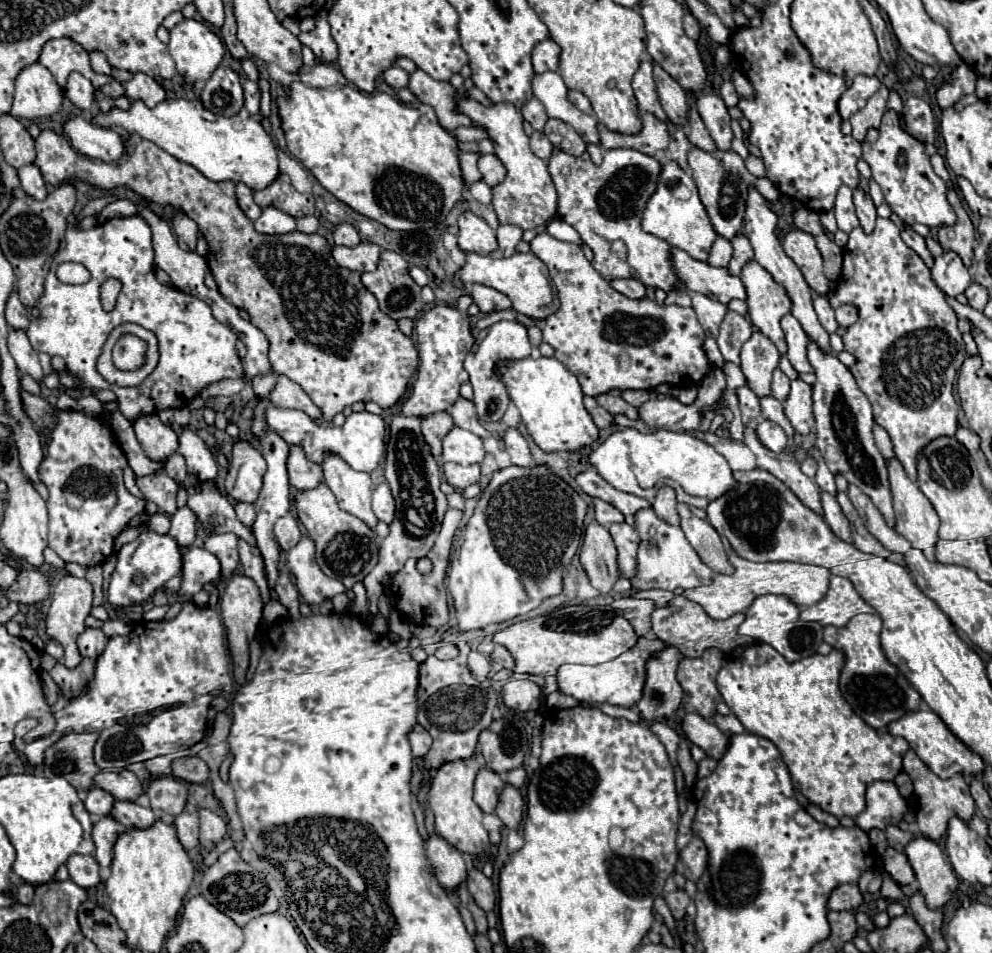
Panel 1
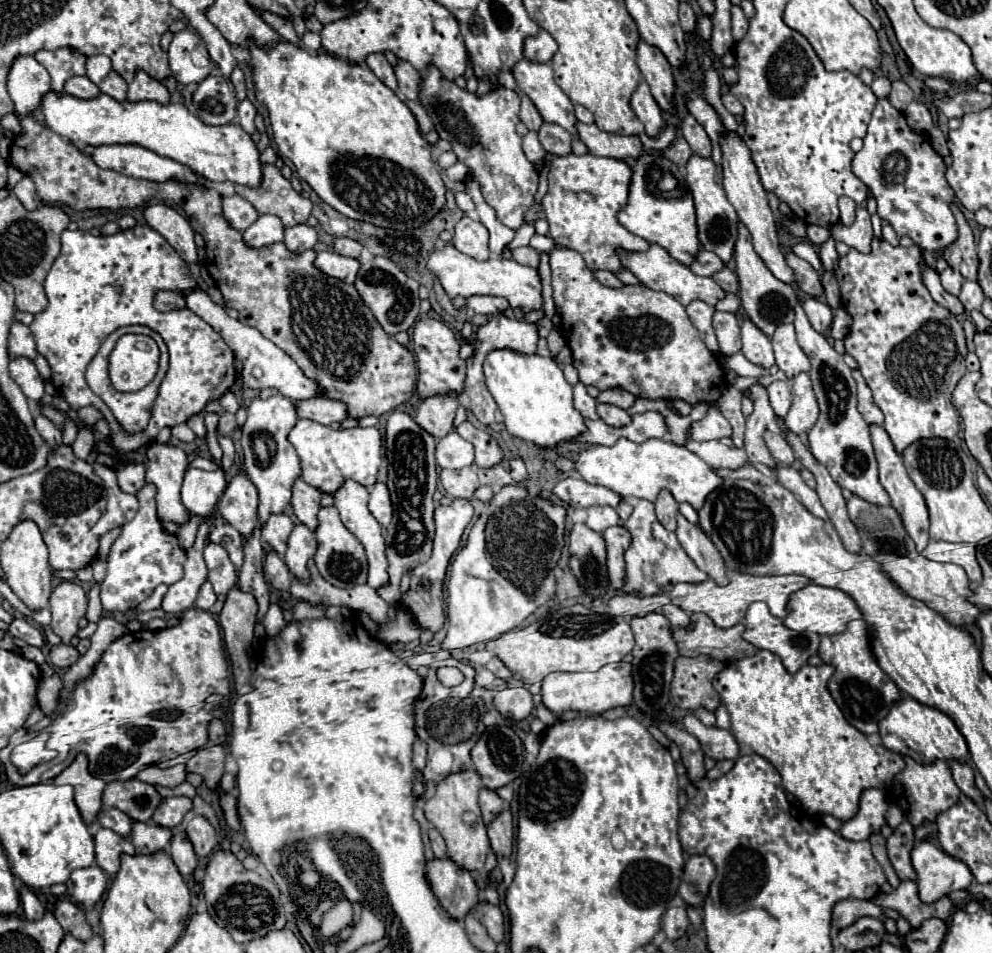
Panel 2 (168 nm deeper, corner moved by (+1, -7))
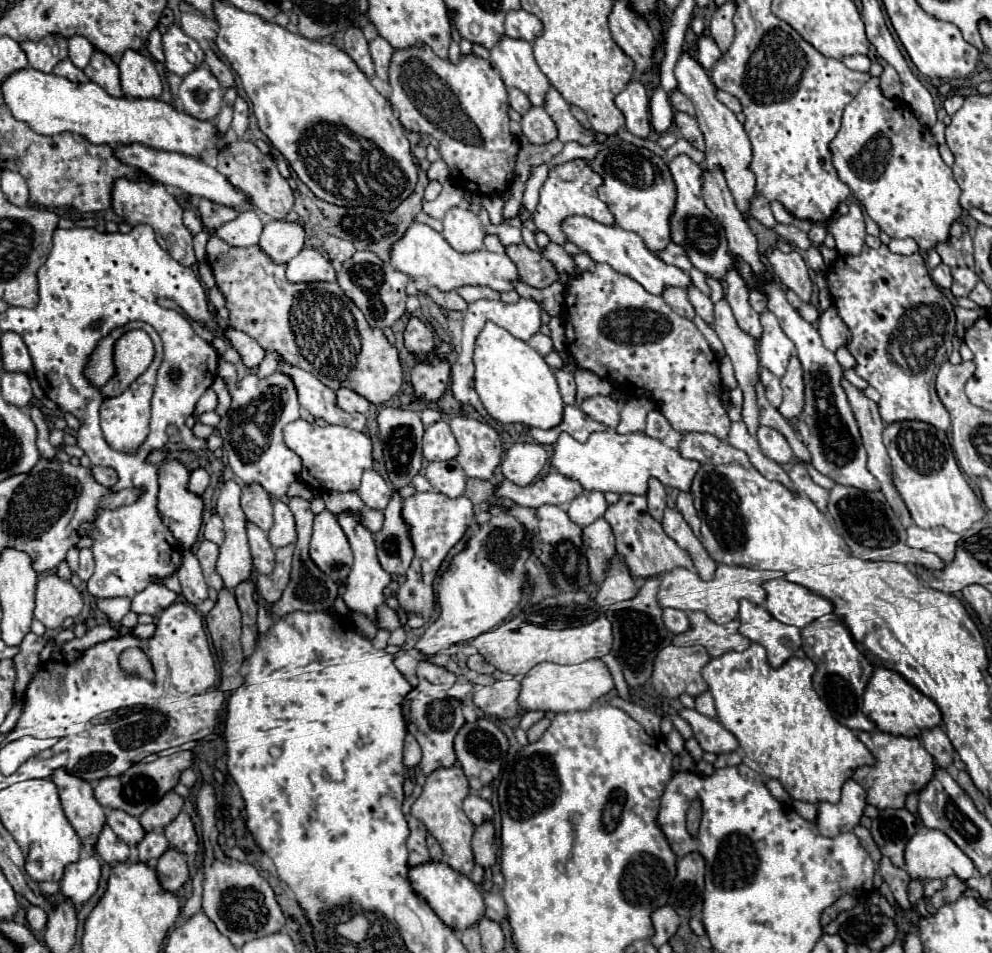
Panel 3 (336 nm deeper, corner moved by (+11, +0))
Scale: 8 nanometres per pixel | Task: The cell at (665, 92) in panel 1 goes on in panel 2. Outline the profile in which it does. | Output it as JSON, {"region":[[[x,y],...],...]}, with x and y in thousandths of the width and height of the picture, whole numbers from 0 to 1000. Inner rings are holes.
{"region":[[[644,43],[642,45],[642,68],[648,77],[648,83],[654,87],[656,100],[660,102],[664,112],[678,119],[676,102],[680,95],[680,85],[678,85],[676,68],[670,62],[670,58],[662,49],[650,43]]]}

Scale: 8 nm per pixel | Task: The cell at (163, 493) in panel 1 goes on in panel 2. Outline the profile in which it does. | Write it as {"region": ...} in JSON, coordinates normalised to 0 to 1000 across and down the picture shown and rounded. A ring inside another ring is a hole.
{"region":[[[126,488],[118,492],[118,509],[124,517],[138,517],[144,509],[144,492],[146,488]]]}

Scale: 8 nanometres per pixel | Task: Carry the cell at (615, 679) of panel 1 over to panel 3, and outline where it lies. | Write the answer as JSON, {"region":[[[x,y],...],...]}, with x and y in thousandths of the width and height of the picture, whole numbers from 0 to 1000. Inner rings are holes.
{"region":[[[592,693],[580,699],[566,699],[557,695],[545,695],[531,705],[525,716],[523,739],[527,745],[545,745],[545,747],[578,747],[578,745],[594,745],[598,737],[608,732],[618,724],[618,709],[610,695]]]}

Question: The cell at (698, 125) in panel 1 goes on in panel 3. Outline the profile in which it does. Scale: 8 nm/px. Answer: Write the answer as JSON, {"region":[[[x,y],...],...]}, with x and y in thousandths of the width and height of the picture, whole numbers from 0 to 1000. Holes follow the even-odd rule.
{"region":[[[680,118],[680,130],[682,130],[682,134],[684,134],[684,139],[689,141],[691,147],[695,147],[703,157],[711,157],[709,141],[707,141],[705,130],[699,122],[689,120],[689,118]]]}

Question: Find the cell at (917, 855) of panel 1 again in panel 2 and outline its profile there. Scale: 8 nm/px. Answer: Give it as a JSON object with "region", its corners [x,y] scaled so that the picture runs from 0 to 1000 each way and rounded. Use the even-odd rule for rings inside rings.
{"region":[[[928,882],[920,891],[918,903],[924,914],[926,941],[932,948],[941,948],[959,935],[975,933],[981,924],[979,912],[969,901],[959,899],[936,882]]]}

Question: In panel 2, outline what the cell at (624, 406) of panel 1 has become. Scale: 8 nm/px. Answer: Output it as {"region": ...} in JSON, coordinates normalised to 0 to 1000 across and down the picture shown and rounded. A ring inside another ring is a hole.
{"region":[[[604,423],[602,425],[602,433],[616,448],[630,448],[636,442],[634,433],[630,429],[620,427],[620,425],[608,425],[608,423]]]}

